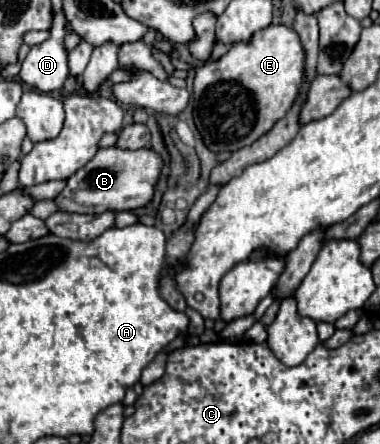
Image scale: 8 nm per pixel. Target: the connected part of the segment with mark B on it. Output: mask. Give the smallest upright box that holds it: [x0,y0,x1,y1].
[56,147,162,213]

